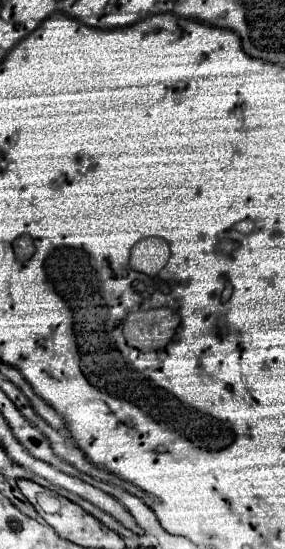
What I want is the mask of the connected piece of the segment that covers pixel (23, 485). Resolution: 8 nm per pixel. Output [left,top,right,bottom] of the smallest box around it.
[18,479,44,501]

